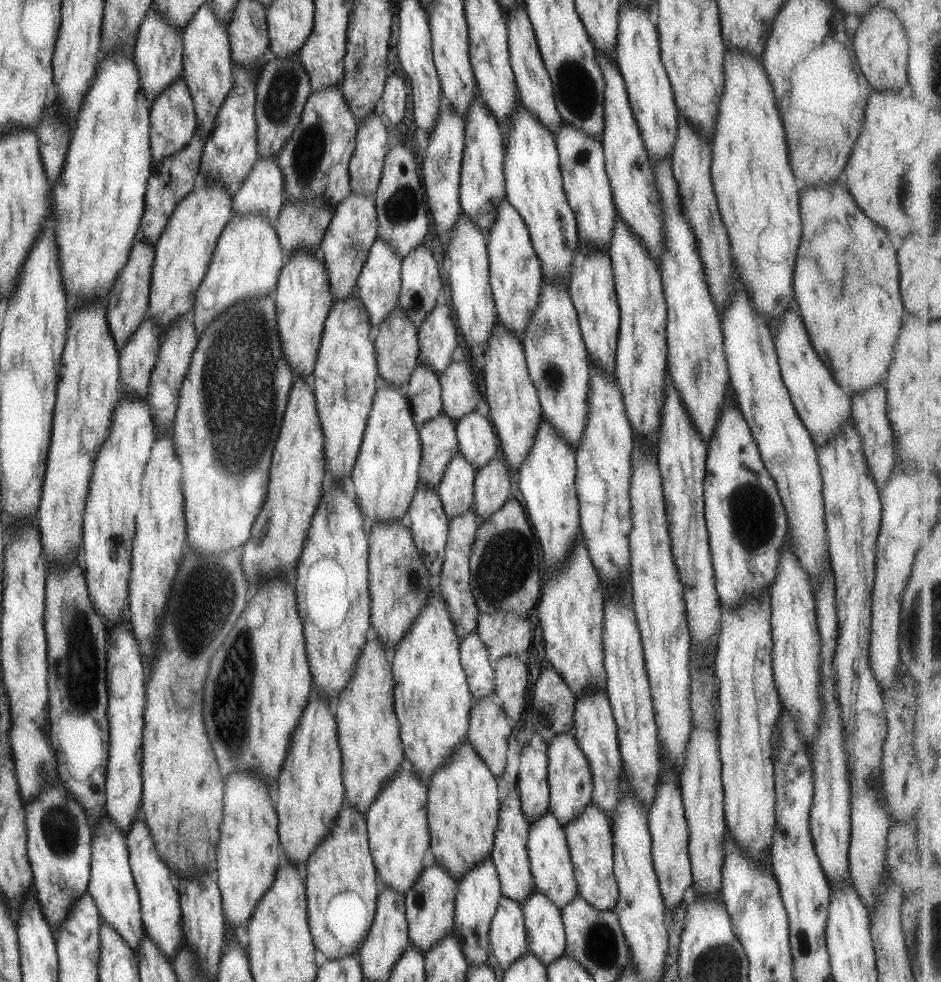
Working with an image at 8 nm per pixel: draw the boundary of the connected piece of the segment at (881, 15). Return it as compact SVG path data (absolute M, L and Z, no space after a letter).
M873 6L860 16L853 39L848 44L855 54L855 62L873 90L908 89L907 83L907 43L905 33L899 20L891 10L881 6Z

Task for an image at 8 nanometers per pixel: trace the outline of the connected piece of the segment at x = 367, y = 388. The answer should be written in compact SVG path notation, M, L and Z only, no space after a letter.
M354 294L347 296L345 300L335 300L331 303L329 312L323 321L323 332L319 350L315 357L313 374L311 376L311 389L315 397L315 412L319 418L319 428L323 434L323 456L325 456L325 469L327 474L339 482L341 486L349 486L349 478L353 468L353 463L357 460L357 452L363 438L363 431L366 427L369 409L371 408L372 398L377 387L377 360L376 352L369 338L369 320L367 312L363 310L363 304L359 302Z

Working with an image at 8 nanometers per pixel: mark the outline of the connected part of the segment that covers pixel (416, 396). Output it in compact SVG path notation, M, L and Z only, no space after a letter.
M423 364L415 365L415 370L400 388L400 392L409 401L415 426L420 427L442 410L438 376Z

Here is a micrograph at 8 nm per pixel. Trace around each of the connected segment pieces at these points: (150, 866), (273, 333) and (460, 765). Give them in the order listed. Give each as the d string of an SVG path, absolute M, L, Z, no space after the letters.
M137 810L138 817L131 822L127 834L124 834L125 846L128 850L128 863L139 897L142 931L147 938L151 938L155 942L157 950L171 964L173 954L175 954L179 943L182 942L182 920L178 892L174 885L174 876L165 866L165 862L157 856L155 843L141 814L142 811Z
M270 294L257 296L257 298L245 298L239 304L233 304L229 308L225 308L221 314L217 314L215 320L211 320L205 326L205 330L199 334L199 338L196 340L197 344L191 353L191 362L189 362L187 372L183 376L181 388L179 388L179 400L177 400L176 413L170 428L171 442L173 442L173 448L175 448L177 462L181 466L181 496L183 496L186 546L197 548L201 552L221 554L221 552L237 550L237 546L243 544L243 540L247 540L249 528L251 528L251 524L253 524L255 516L259 514L259 508L261 508L265 500L267 470L281 426L286 397L294 379L293 374L291 374L291 368L285 362L283 352L281 352L281 344L279 344L279 336L277 336L277 322L275 322L277 314L275 314L275 304L273 302L273 295Z
M465 740L453 750L447 762L433 772L426 791L429 850L434 863L441 866L454 881L461 880L467 870L490 856L500 805L497 779Z

